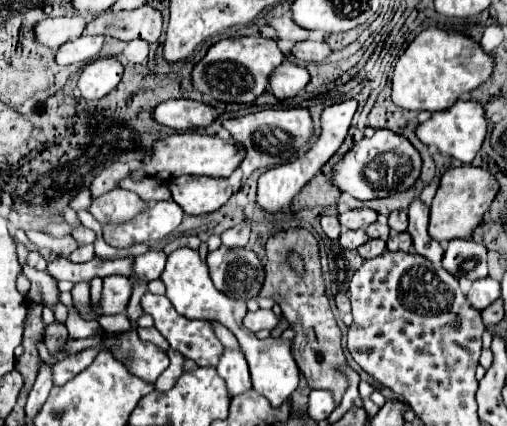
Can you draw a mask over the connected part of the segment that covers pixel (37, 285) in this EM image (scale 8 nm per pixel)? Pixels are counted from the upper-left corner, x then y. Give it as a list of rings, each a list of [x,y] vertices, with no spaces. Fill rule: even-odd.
[[[17,243],[16,252],[19,262],[21,262],[21,270],[23,276],[31,282],[31,290],[29,290],[29,300],[33,302],[45,302],[45,306],[49,306],[54,312],[55,322],[65,322],[68,318],[68,308],[59,300],[59,290],[57,290],[57,282],[53,276],[49,276],[47,272],[39,272],[35,268],[31,268],[29,264],[25,264],[29,251],[21,243]]]

